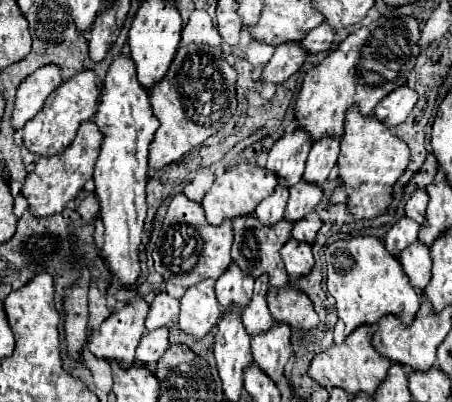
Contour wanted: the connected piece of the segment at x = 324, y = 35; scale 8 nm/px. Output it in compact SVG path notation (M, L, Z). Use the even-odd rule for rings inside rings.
M322 23L320 27L312 29L304 39L302 39L302 47L308 49L310 53L318 53L318 51L328 51L332 47L332 41L336 37L336 29L332 29L332 25Z

